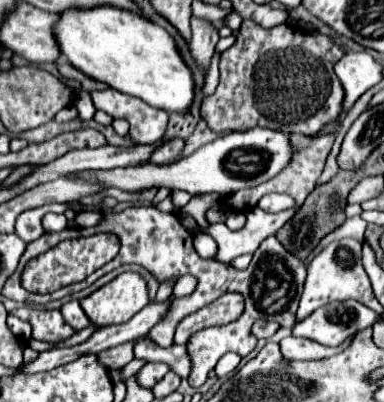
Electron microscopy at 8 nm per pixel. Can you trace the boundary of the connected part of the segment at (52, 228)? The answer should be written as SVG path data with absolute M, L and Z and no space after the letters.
M45 214L43 216L43 228L45 232L59 232L67 228L67 218L63 214Z

